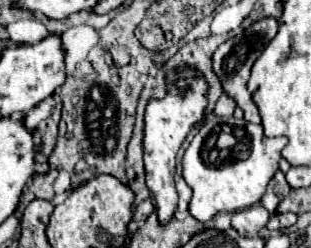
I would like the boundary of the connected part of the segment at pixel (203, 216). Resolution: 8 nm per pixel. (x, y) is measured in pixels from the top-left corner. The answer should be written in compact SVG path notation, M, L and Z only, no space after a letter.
M209 115L183 155L183 179L193 189L189 213L197 221L209 221L221 211L235 213L259 203L267 183L279 169L277 163L285 145L285 137L265 137L261 125L235 117Z

